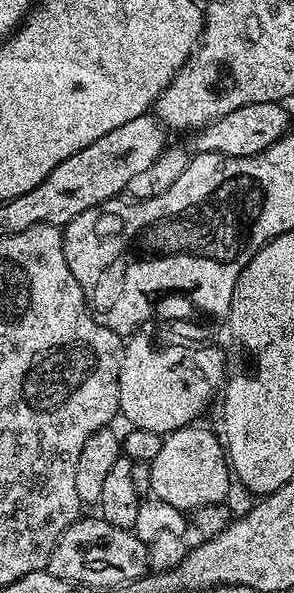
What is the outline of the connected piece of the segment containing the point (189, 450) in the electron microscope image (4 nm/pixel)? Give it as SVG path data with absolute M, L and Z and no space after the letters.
M188 426L179 428L175 432L166 433L166 435L163 436L163 445L161 446L161 451L157 454L157 458L153 458L149 461L151 465L151 496L161 502L169 502L169 506L177 506L185 514L194 513L195 509L200 508L201 506L224 503L224 501L228 499L226 496L231 492L231 484L233 485L233 473L225 451L224 441L220 439L218 435L215 437L209 429L199 427L200 426Z

